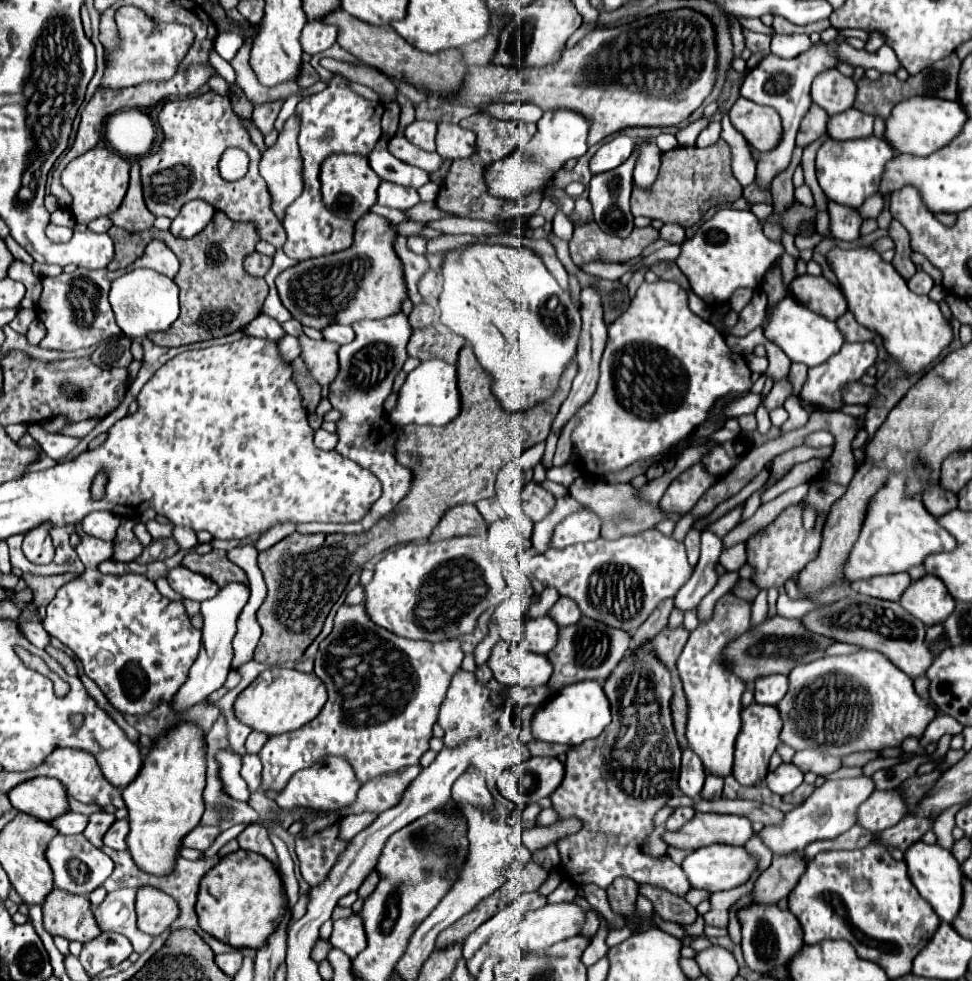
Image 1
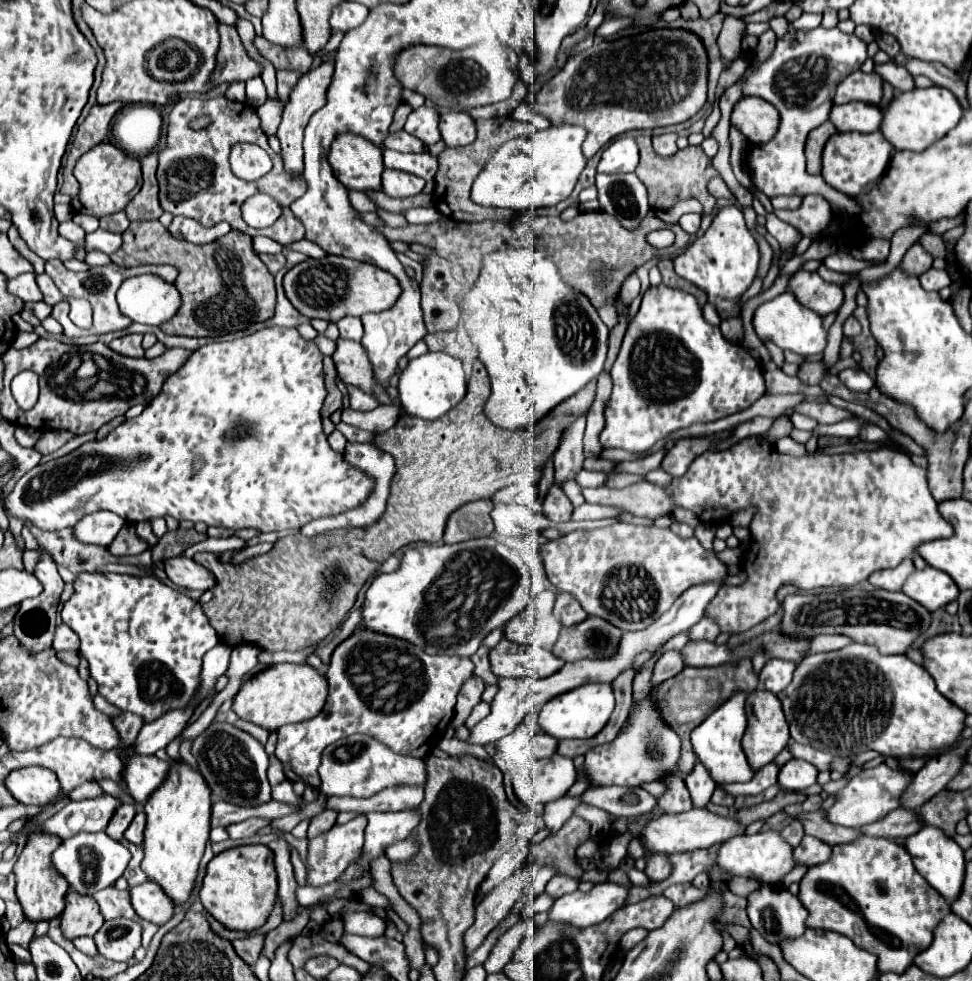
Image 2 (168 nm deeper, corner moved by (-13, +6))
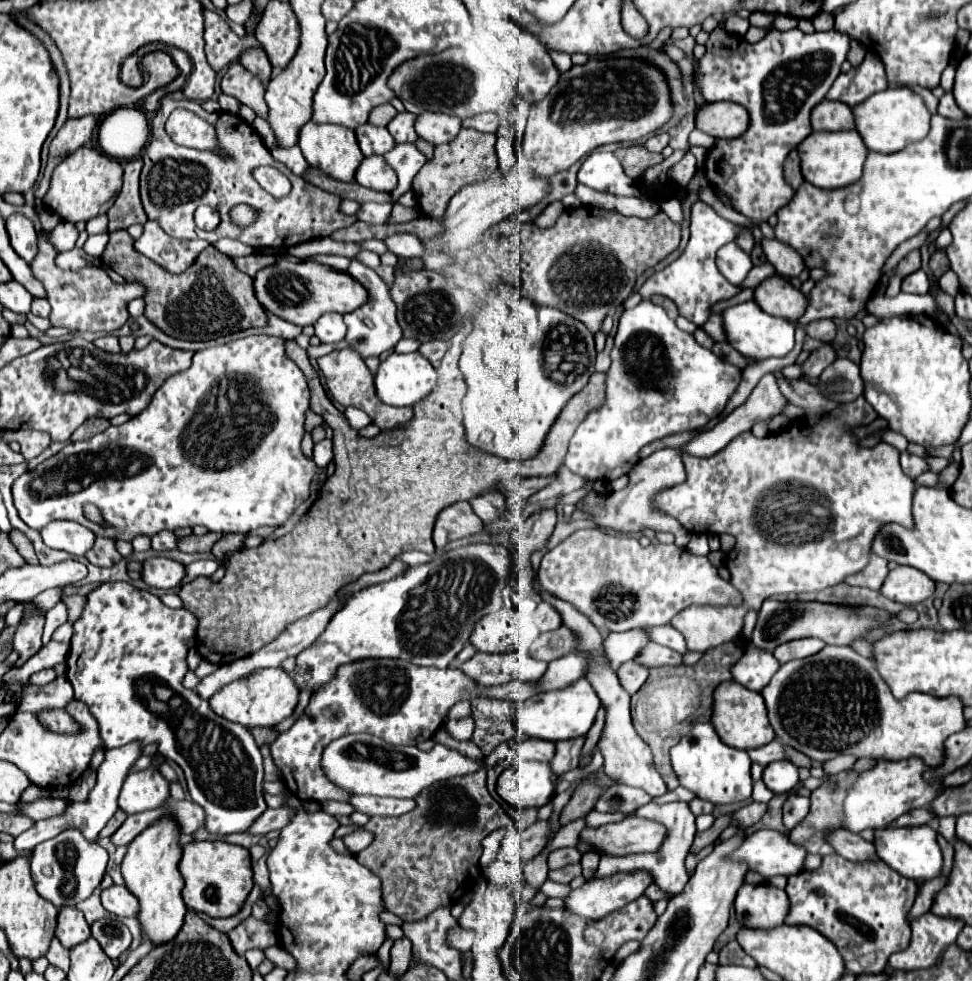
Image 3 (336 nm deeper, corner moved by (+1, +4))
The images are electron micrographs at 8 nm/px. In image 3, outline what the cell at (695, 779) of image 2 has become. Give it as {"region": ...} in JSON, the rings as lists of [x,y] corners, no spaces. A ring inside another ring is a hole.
{"region":[[[648,803],[642,805],[634,811],[634,815],[638,817],[646,817],[646,819],[654,819],[658,823],[662,823],[666,827],[666,843],[662,843],[662,851],[654,851],[654,855],[626,855],[626,857],[600,857],[600,867],[596,871],[594,877],[608,877],[612,873],[618,871],[632,871],[632,869],[646,869],[654,875],[654,883],[672,899],[674,895],[684,891],[684,885],[688,883],[690,875],[686,871],[684,859],[690,851],[690,845],[694,841],[694,833],[696,833],[696,825],[694,825],[694,815],[688,809],[688,803]]]}

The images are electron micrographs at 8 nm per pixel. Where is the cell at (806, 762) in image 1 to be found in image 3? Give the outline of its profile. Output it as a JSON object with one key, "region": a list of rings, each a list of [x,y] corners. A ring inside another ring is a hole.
{"region":[[[776,739],[770,741],[768,745],[762,745],[762,747],[756,747],[754,751],[748,751],[750,759],[754,763],[760,763],[760,765],[768,765],[772,761],[778,761],[778,759],[784,759],[784,745],[778,743]]]}

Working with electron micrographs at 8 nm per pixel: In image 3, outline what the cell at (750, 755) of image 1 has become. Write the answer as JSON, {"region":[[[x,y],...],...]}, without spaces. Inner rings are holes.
{"region":[[[726,681],[720,683],[714,689],[714,707],[712,707],[712,719],[714,729],[718,733],[718,737],[730,745],[730,747],[738,747],[742,751],[754,749],[754,747],[762,747],[766,743],[770,743],[774,739],[774,731],[768,723],[768,715],[766,715],[766,705],[760,693],[754,693],[746,687],[742,687],[736,681]]]}

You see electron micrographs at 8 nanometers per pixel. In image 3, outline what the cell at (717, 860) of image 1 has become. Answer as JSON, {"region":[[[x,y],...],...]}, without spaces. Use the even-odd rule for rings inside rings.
{"region":[[[760,829],[750,833],[732,857],[738,861],[746,861],[752,871],[762,873],[764,877],[790,877],[804,869],[806,849],[790,843],[788,833]]]}

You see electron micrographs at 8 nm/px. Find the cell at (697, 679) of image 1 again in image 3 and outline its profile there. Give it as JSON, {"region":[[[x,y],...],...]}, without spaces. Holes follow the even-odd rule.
{"region":[[[696,723],[686,737],[670,751],[672,769],[678,775],[682,787],[690,789],[698,799],[706,799],[712,805],[746,801],[752,795],[752,777],[750,777],[750,757],[746,751],[734,751],[724,745],[716,735],[712,723]]]}

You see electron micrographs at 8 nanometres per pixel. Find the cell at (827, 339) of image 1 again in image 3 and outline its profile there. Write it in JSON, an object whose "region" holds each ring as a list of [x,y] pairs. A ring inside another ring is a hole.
{"region":[[[754,301],[728,307],[722,317],[724,317],[726,341],[744,357],[752,357],[756,361],[762,361],[768,357],[784,357],[794,347],[794,325],[786,319],[764,313]]]}

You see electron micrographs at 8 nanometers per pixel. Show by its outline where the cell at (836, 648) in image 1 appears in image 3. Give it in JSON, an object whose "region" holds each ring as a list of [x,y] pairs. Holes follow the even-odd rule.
{"region":[[[798,639],[798,641],[790,641],[784,643],[782,647],[774,649],[774,655],[780,663],[788,663],[792,659],[804,659],[810,657],[814,653],[818,653],[826,643],[822,643],[820,639]]]}

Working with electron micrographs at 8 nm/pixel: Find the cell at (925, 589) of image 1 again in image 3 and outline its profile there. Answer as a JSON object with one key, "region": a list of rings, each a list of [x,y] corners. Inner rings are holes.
{"region":[[[898,565],[892,569],[880,589],[880,593],[892,601],[902,605],[916,605],[924,599],[932,597],[936,591],[934,581],[928,579],[926,573],[912,569],[908,565]]]}

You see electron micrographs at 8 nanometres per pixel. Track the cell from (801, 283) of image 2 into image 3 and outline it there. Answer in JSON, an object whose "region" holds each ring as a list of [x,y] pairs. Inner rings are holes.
{"region":[[[778,275],[764,279],[754,289],[754,301],[762,305],[764,311],[770,311],[770,315],[790,319],[792,323],[800,319],[806,311],[806,297],[802,295],[802,291],[794,289],[788,281],[780,279]]]}

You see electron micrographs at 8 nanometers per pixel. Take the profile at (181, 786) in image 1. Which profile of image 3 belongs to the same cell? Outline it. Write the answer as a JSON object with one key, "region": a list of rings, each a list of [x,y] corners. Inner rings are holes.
{"region":[[[162,817],[152,827],[142,831],[134,843],[128,845],[128,853],[122,859],[122,877],[124,885],[132,895],[138,899],[138,915],[136,919],[140,921],[142,933],[152,941],[152,945],[162,945],[174,939],[178,935],[182,923],[184,923],[184,913],[186,905],[182,901],[182,875],[178,871],[178,861],[182,855],[182,847],[178,843],[180,829],[174,819]]]}

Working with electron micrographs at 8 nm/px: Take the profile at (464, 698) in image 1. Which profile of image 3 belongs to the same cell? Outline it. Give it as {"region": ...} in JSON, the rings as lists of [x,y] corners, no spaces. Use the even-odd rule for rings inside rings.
{"region":[[[472,717],[460,719],[460,721],[448,719],[444,723],[444,729],[450,733],[452,739],[456,739],[456,741],[468,741],[472,737],[472,731],[474,731],[474,719]]]}

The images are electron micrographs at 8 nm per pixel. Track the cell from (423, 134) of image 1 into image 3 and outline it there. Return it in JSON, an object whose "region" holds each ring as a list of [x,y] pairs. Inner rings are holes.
{"region":[[[404,111],[404,113],[398,113],[388,125],[386,129],[390,131],[390,135],[394,137],[396,143],[414,143],[418,139],[416,131],[414,131],[414,119],[416,115]]]}

